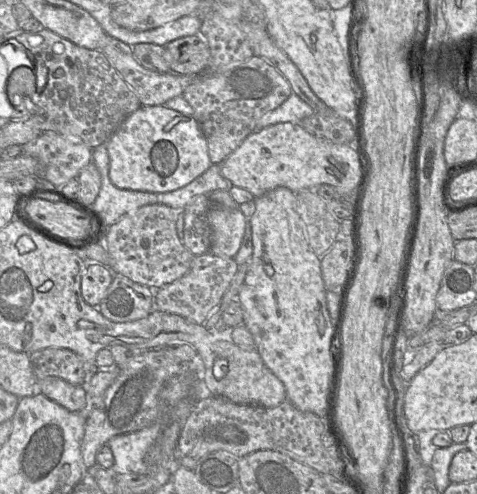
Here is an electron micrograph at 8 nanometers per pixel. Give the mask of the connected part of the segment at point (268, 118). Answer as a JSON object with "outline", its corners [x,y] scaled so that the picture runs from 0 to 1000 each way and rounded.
{"outline":[[[621,190],[610,192],[581,219],[553,231],[539,247],[539,261],[581,249],[627,249],[656,231],[658,223]]]}

